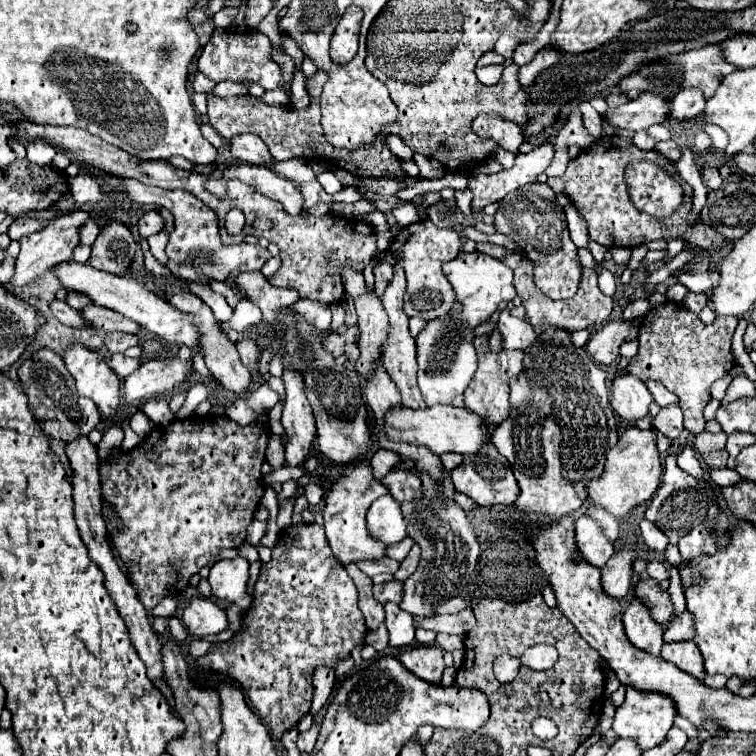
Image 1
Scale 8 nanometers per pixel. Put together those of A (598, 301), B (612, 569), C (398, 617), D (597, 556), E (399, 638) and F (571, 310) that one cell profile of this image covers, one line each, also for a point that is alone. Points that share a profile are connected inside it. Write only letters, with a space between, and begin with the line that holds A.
A F
B
C E
D

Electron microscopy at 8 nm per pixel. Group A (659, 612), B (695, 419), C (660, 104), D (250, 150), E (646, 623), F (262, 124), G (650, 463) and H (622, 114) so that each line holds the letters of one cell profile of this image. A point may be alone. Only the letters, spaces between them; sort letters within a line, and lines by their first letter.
A
B
C H
D
E
F
G

